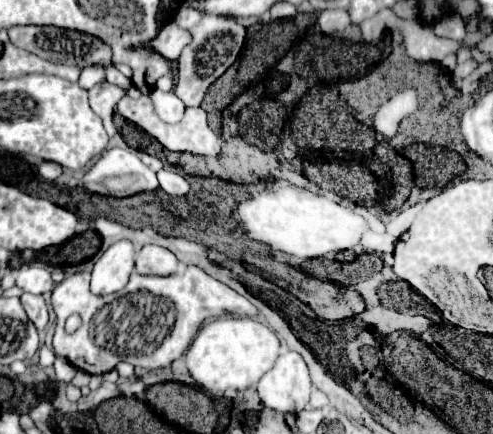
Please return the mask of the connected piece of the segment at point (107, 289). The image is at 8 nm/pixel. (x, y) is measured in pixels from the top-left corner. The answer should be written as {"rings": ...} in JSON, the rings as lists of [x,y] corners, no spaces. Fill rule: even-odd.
{"rings":[[[129,240],[115,242],[93,266],[91,292],[93,294],[113,294],[125,288],[129,274],[133,270],[135,250]]]}

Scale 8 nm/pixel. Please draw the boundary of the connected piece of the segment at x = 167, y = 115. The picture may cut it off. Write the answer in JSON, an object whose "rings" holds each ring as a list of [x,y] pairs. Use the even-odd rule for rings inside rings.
{"rings":[[[155,90],[151,94],[153,98],[153,104],[157,108],[157,114],[163,122],[179,122],[179,118],[183,118],[183,110],[185,110],[185,104],[175,96],[175,92],[161,92],[161,90]]]}

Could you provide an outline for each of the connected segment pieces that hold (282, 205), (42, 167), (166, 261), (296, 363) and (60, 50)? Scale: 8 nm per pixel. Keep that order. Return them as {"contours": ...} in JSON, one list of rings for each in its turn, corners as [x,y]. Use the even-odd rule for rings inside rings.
{"contours":[[[[275,179],[270,182],[267,192],[237,204],[231,218],[241,222],[241,228],[247,230],[249,238],[265,242],[271,250],[281,250],[301,260],[302,264],[311,258],[333,260],[334,255],[343,250],[353,250],[357,255],[385,251],[384,223],[372,219],[366,209],[360,204],[341,206],[325,196],[317,196],[305,188]]],[[[41,162],[39,164],[39,174],[47,180],[47,182],[53,182],[55,178],[59,178],[61,176],[61,166],[59,164],[55,164],[55,162]]],[[[147,244],[137,252],[135,270],[139,274],[153,274],[153,276],[169,276],[175,274],[179,268],[179,260],[163,246]]],[[[297,352],[281,354],[275,366],[259,380],[261,402],[277,412],[301,412],[311,396],[307,364]]],[[[13,26],[13,28],[9,28],[9,40],[17,48],[33,52],[43,60],[51,60],[51,62],[59,62],[59,64],[73,64],[79,68],[89,66],[89,64],[103,64],[103,66],[107,66],[107,82],[129,88],[129,80],[121,72],[111,68],[111,50],[99,38],[93,38],[89,34],[75,32],[75,30],[55,28],[55,26]]]]}

